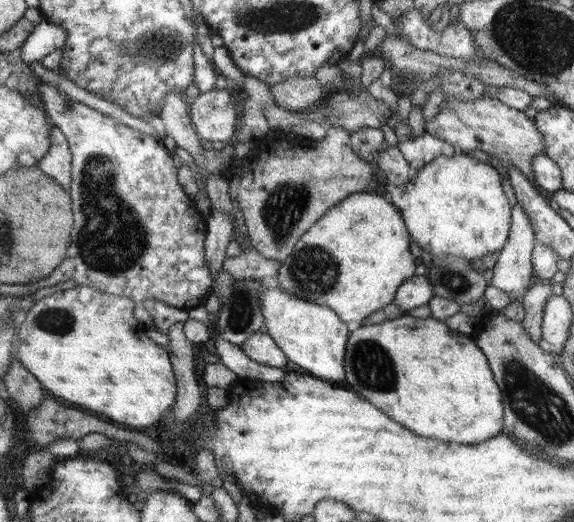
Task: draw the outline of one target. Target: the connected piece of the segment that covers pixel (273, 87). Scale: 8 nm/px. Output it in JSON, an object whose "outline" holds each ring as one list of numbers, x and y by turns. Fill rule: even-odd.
{"outline":[[315,76,294,77,268,85,275,104,290,111,310,111,322,98,320,81]]}

